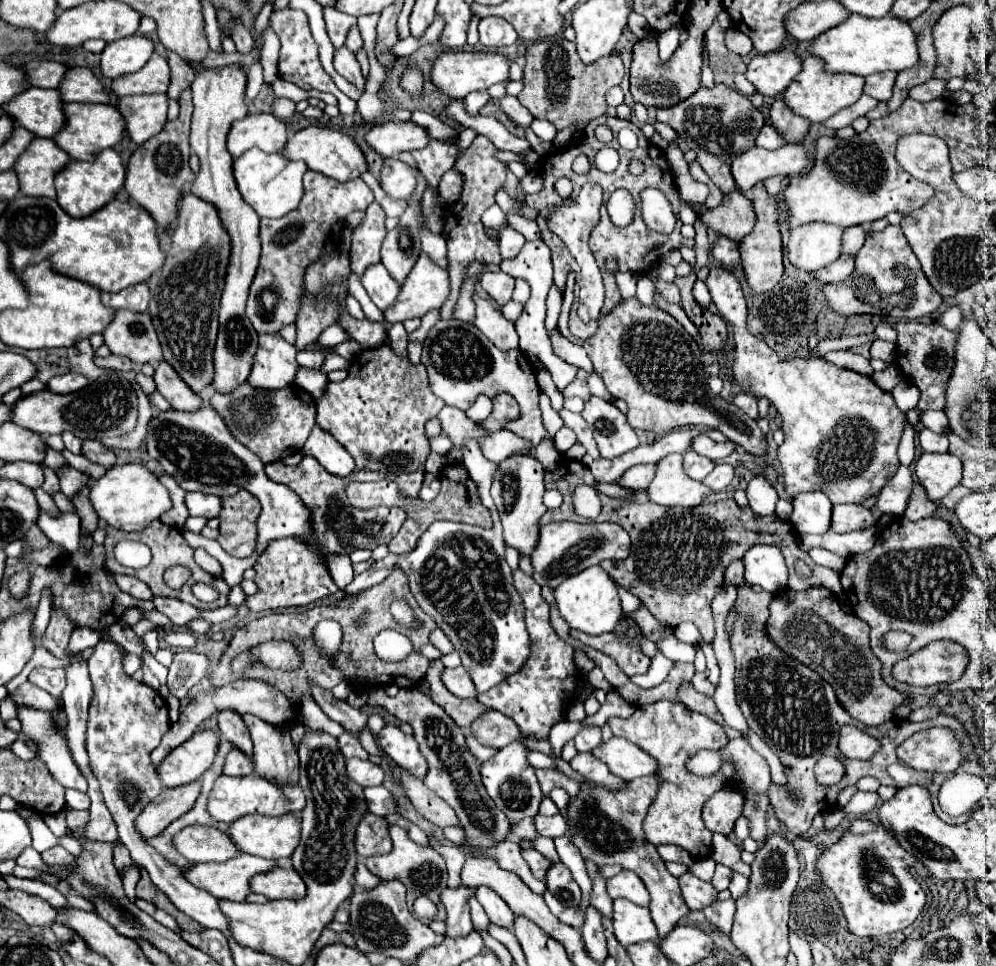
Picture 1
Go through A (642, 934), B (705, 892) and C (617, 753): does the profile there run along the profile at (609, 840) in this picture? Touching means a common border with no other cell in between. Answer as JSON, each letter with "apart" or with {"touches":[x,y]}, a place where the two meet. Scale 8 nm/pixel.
{"A":{"touches":[653,921]},"B":{"touches":[681,894]},"C":{"touches":[640,776]}}

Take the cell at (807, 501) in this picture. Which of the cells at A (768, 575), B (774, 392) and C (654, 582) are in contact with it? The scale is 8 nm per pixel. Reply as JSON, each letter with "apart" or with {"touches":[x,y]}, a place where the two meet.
{"A":"apart","B":{"touches":[816,490]},"C":{"touches":[793,527]}}

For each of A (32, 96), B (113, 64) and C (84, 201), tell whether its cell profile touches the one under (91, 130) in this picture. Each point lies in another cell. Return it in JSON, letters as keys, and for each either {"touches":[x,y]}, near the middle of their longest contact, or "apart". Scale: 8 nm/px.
{"A":{"touches":[64,121]},"B":"apart","C":{"touches":[94,157]}}

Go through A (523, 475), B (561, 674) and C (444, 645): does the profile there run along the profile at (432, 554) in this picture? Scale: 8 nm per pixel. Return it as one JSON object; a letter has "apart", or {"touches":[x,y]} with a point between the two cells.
{"A":{"touches":[496,506]},"B":{"touches":[527,633]},"C":{"touches":[446,636]}}

